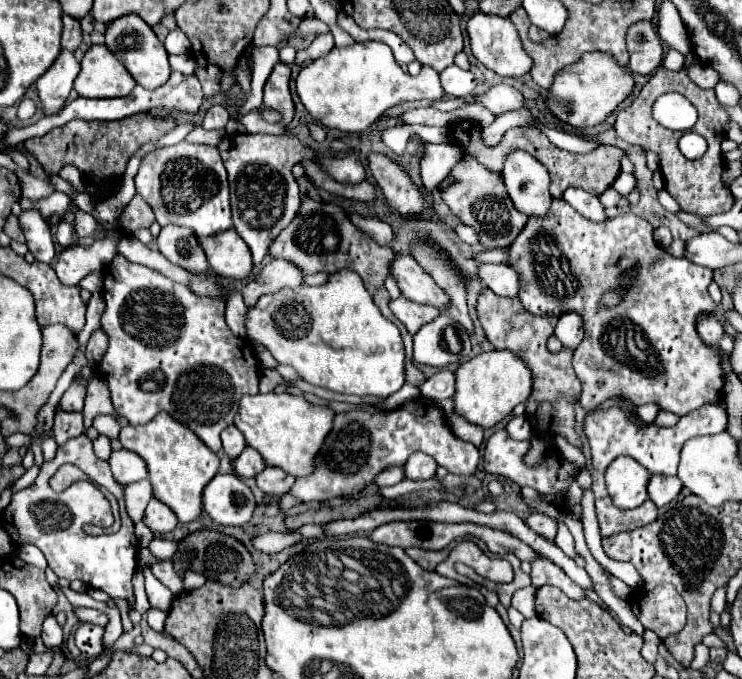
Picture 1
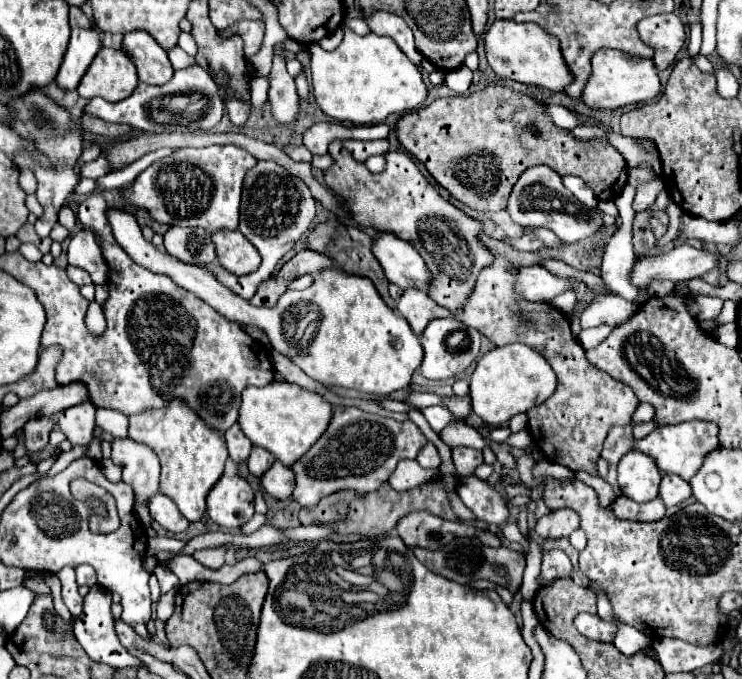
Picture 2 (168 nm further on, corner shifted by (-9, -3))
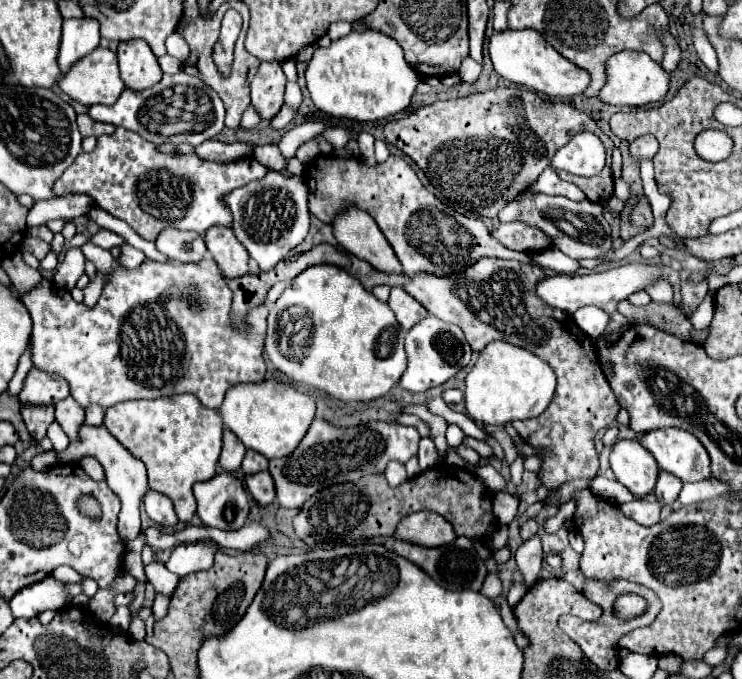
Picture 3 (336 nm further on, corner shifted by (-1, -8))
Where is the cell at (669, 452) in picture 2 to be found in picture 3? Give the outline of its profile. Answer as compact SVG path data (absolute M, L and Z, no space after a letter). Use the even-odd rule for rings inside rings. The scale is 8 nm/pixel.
M681 428L651 430L641 444L655 456L661 470L675 474L683 482L701 482L711 476L709 454L695 434Z

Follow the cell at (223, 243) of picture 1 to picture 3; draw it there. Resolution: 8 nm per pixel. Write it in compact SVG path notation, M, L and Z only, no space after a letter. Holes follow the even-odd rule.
M213 226L205 232L205 244L211 256L215 258L217 266L225 274L225 278L237 278L247 274L247 250L239 240L235 240L235 234L231 228L223 226Z

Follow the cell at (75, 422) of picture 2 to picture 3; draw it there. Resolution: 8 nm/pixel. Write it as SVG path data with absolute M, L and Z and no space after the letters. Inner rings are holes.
M67 396L55 404L55 420L61 424L63 432L69 436L69 440L75 440L79 426L85 420L83 408L75 402L73 396Z

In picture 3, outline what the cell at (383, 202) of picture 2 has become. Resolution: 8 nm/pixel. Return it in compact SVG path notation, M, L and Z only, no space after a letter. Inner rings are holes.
M321 154L305 166L305 180L309 188L309 210L315 218L331 224L339 212L339 198L349 198L349 204L363 208L377 220L377 226L395 250L395 256L399 258L407 276L417 272L435 272L439 276L447 276L475 264L475 260L481 256L511 258L533 264L529 254L511 252L499 242L491 240L489 228L483 224L483 220L467 218L437 200L401 156L389 156L381 164L367 166L361 156L341 158Z

